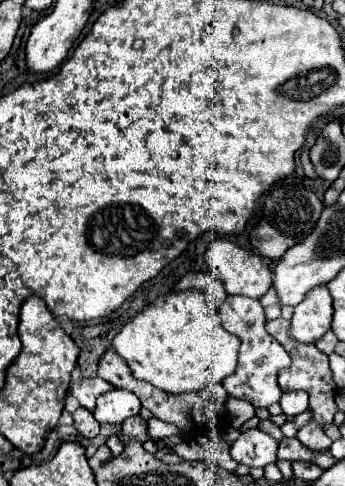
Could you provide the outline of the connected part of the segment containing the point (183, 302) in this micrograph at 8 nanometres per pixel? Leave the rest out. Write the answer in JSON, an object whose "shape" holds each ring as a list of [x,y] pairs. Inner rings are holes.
{"shape":[[[193,289],[171,291],[151,301],[143,311],[139,311],[129,323],[123,325],[119,335],[115,335],[113,349],[125,359],[137,379],[143,379],[167,393],[179,395],[203,389],[209,383],[221,383],[229,373],[233,373],[237,369],[239,339],[223,329],[219,313],[207,303],[207,295],[203,291]]]}

